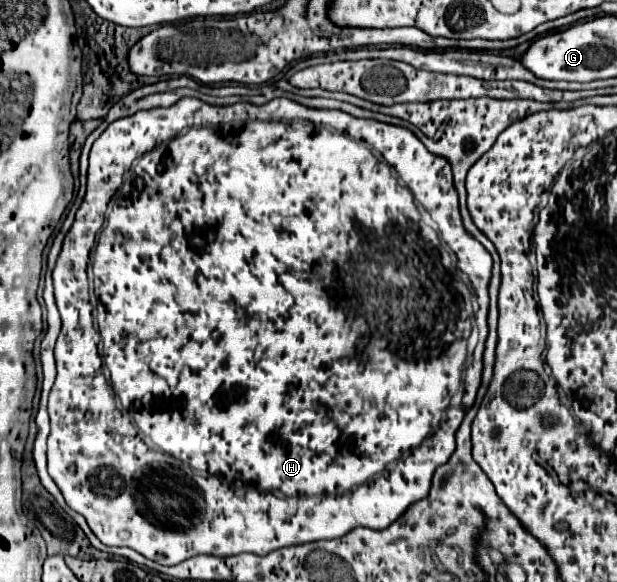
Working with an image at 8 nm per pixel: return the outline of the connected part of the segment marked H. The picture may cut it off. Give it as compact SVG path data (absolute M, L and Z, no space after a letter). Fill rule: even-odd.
M181 98L181 100L179 100L179 102L177 102L177 104L173 104L173 106L169 106L169 108L151 108L151 110L141 110L141 112L137 112L137 114L133 114L133 116L125 116L125 118L119 118L119 120L117 120L117 122L111 122L111 124L109 124L109 128L107 128L107 130L105 130L105 132L103 132L103 134L101 134L101 136L99 136L99 138L97 138L97 140L95 140L95 144L93 144L93 148L91 148L91 154L89 154L89 176L87 176L87 194L85 194L85 198L83 198L83 204L81 204L81 206L79 206L79 210L77 210L77 216L75 216L75 222L73 222L73 226L71 226L71 230L69 230L69 232L67 232L67 236L65 236L65 240L63 240L63 248L61 248L61 254L59 254L59 258L57 258L57 264L55 264L55 270L53 270L53 284L55 284L55 300L57 300L57 308L59 308L59 312L61 312L61 320L63 320L63 328L61 328L61 334L59 334L59 344L57 344L57 346L55 346L55 360L57 360L57 380L55 380L55 384L53 384L53 390L51 390L51 394L49 394L49 418L51 418L51 434L49 434L49 450L47 450L47 458L49 458L49 474L51 474L51 478L53 478L53 480L55 480L55 484L57 484L57 486L59 486L59 490L61 490L61 494L63 494L63 496L65 496L65 502L67 502L67 506L69 506L69 508L73 508L73 510L75 510L75 512L79 512L79 514L81 514L81 516L85 516L85 520L87 520L87 524L89 524L89 528L91 528L91 530L93 530L93 534L95 534L95 536L97 536L97 538L99 538L99 540L101 540L101 542L103 542L103 544L105 544L105 546L127 546L127 548L133 548L133 550L137 550L137 552L139 552L139 554L143 554L143 556L145 556L145 558L149 558L149 560L155 560L155 562L159 562L159 564L165 564L165 566L173 566L173 564L179 564L179 562L183 562L183 560L187 560L187 558L191 558L191 556L197 556L197 554L213 554L213 556L233 556L233 554L241 554L241 552L251 552L251 554L261 554L261 556L263 556L263 554L269 554L269 552L273 552L273 550L279 550L279 548L285 548L285 546L297 546L297 544L307 544L307 542L317 542L317 540L333 540L333 538L339 538L339 536L343 536L343 534L347 534L347 532L349 532L349 530L353 530L353 528L357 528L357 526L365 526L365 528L373 528L373 530L377 530L377 528L387 528L387 526L389 526L389 524L391 524L391 522L395 522L395 520L397 520L397 518L399 518L399 516L401 516L401 514L403 514L403 512L405 512L405 510L407 510L407 508L409 508L409 504L413 504L413 502L419 502L419 500L423 500L423 498L425 498L425 496L427 496L427 494L429 494L429 486L431 486L431 476L433 476L433 472L435 472L435 470L437 470L437 468L439 468L439 466L441 466L441 464L445 464L445 462L447 462L447 460L449 460L449 456L451 456L451 454L453 454L453 450L455 450L455 432L457 432L457 428L459 428L459 424L461 424L461 420L463 420L463 416L465 416L465 410L467 410L467 408L469 408L469 406L473 406L473 402L475 402L475 394L477 394L477 388L479 388L479 386L481 386L481 374L483 374L483 350L485 350L485 340L487 340L487 334L489 334L489 326L487 326L487 310L489 310L489 294L487 294L487 284L489 284L489 278L491 278L491 264L493 264L493 260L491 260L491 254L489 254L489 252L487 252L487 250L485 250L485 248L483 248L483 244L481 244L481 242L477 242L477 240L475 240L475 238L473 238L473 236L471 236L471 234L467 234L467 232L465 232L465 228L463 228L463 220L461 220L461 214L459 214L459 196L457 196L457 190L455 190L455 186L453 186L453 176L451 176L451 170L449 170L449 162L445 162L445 160L443 160L443 158L439 158L439 156L435 156L435 154L431 154L431 152L429 152L429 150L427 150L427 148L425 148L425 146L423 146L423 144L421 144L421 142L419 142L419 138L417 138L417 136L415 136L415 134L413 134L413 132L411 132L411 130L407 130L407 128L403 128L403 126L393 126L393 124L385 124L385 122L377 122L377 120L361 120L361 118L355 118L355 116L351 116L351 114L347 114L347 112L343 112L343 110L315 110L315 108L307 108L307 106L301 106L301 104L297 104L297 102L295 102L295 101L293 101L293 100L290 100L290 99L289 99L289 98L275 98L275 99L273 99L273 100L272 100L272 101L270 101L270 102L269 102L269 104L263 104L263 106L255 106L255 104L245 104L245 102L239 102L239 104L233 104L233 106L209 106L209 104L205 104L205 102L201 102L201 100L197 100L197 98ZM355 138L357 138L357 140L365 140L365 142L369 142L369 144L371 144L371 146L373 146L373 148L375 148L375 150L377 150L377 152L379 152L379 154L381 154L381 156L383 156L383 158L385 158L385 162L387 162L387 164L389 164L389 166L385 166L385 162L383 162L383 160L379 160L379 158L377 158L377 156L373 156L373 152L371 152L371 150L369 150L369 148L367 148L367 146L365 146L365 142L357 142L357 140L355 140ZM131 166L133 166L133 170L131 170L131 176L127 176L127 178L123 178L123 176L125 176L125 172L127 172L127 170L129 170L129 168L131 168ZM391 166L393 166L393 168L395 168L395 170L397 170L397 174L399 174L399 176L401 176L401 178L403 178L403 182L405 182L405 184L407 184L407 186L409 186L409 188L407 188L407 186L399 186L399 180L397 180L397 176L395 176L395 174L393 174L393 168L391 168ZM413 196L415 196L415 202L417 202L417 204L421 204L421 206L423 206L423 208L425 208L425 210L427 210L427 212L429 212L429 214L431 214L431 218L433 218L433 220L435 220L435 222L437 222L437 226L439 226L439 232L441 232L441 236L443 236L443 238L445 238L445 242L447 242L447 244L449 244L449 248L451 248L451 250L453 250L453 252L455 252L455 254L457 254L457 260L459 260L459 270L463 270L463 272L465 272L465 274L469 274L469 280L471 280L471 284L473 284L473 288L475 288L475 296L477 296L477 304L479 304L479 310L477 310L477 314L475 314L475 318L477 318L477 326L479 326L479 344L477 344L477 348L475 348L475 352L473 352L473 360L471 360L471 362L469 362L469 366L467 366L467 338L469 338L469 334L471 334L471 320L473 320L473 308L471 308L471 292L469 292L469 288L467 288L467 286L465 286L465 282L463 282L463 280L461 280L461 278L459 278L459 276L457 276L457 270L455 270L455 268L449 268L449 264L443 264L443 254L441 254L441 250L439 250L439 246L437 246L437 244L431 244L431 242L429 242L429 240L427 240L427 238L425 238L425 236L423 236L423 234L421 234L421 212L419 212L419 208L417 208L417 204L415 204L415 202L413 202ZM89 254L91 254L91 256L93 256L93 258L91 258L91 260L93 260L93 276L95 276L95 278L93 278L93 280L95 280L95 294L97 294L97 298L99 298L99 303L98 303L98 305L97 305L97 306L96 306L96 313L98 313L98 315L97 315L97 319L96 319L96 320L97 320L97 324L98 324L98 328L99 328L99 334L101 334L101 340L102 340L102 342L103 342L103 362L104 362L104 366L107 366L107 370L109 370L109 374L111 374L111 382L109 382L109 380L105 380L105 376L103 376L103 370L99 370L99 364L103 364L103 362L101 362L101 354L99 354L99 350L97 350L97 342L99 342L99 334L97 334L97 330L95 330L95 328L93 328L93 316L91 316L91 310L93 310L93 308L91 308L91 304L89 304L89 294L87 294L87 264L89 264ZM439 272L447 272L447 284L445 284L445 282L443 282L443 280L439 280L439 278L437 278L437 276L435 276L435 274L439 274ZM465 304L467 304L467 308L469 308L469 314L467 314L467 322L461 322L461 306L465 306ZM445 312L449 312L449 318L451 318L451 316L453 316L453 314L455 314L455 316L453 316L453 318L459 318L459 320L457 320L457 322L447 322L447 320L449 320L449 318L447 318L447 314L445 314ZM465 366L467 366L467 378L465 378L465 396L463 396L463 404L461 404L461 406L459 406L459 408L455 408L455 406L451 406L451 394L457 394L457 390L459 390L459 386L461 386L461 382L463 382L463 374L465 374Z

